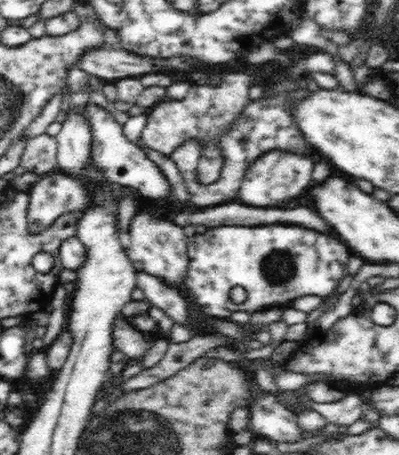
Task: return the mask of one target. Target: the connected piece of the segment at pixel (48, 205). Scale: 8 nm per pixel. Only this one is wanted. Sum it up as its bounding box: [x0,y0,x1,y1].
[27,171,89,234]

